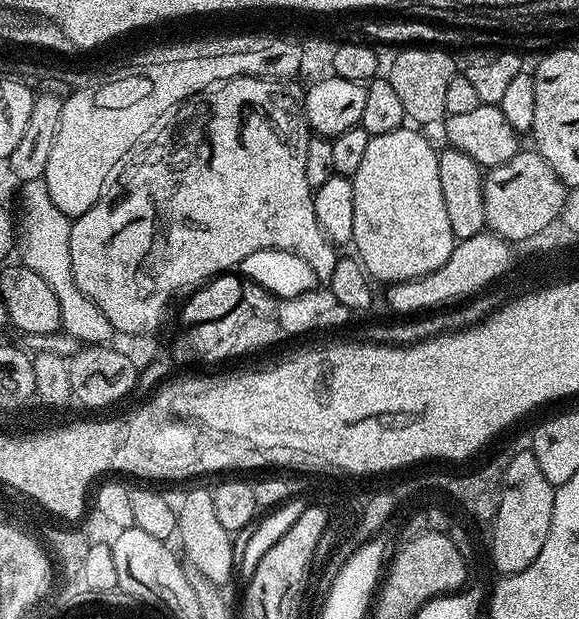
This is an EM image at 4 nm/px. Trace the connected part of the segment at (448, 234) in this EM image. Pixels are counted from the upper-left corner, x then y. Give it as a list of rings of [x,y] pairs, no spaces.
[[[401,126],[390,134],[373,136],[370,146],[366,146],[362,166],[358,166],[355,176],[351,177],[354,190],[352,244],[360,264],[373,281],[399,282],[430,274],[450,258],[454,247],[450,218],[446,218],[446,202],[442,198],[442,182],[438,178],[440,158],[437,149],[432,149],[431,142],[420,132],[423,131],[412,126]]]

